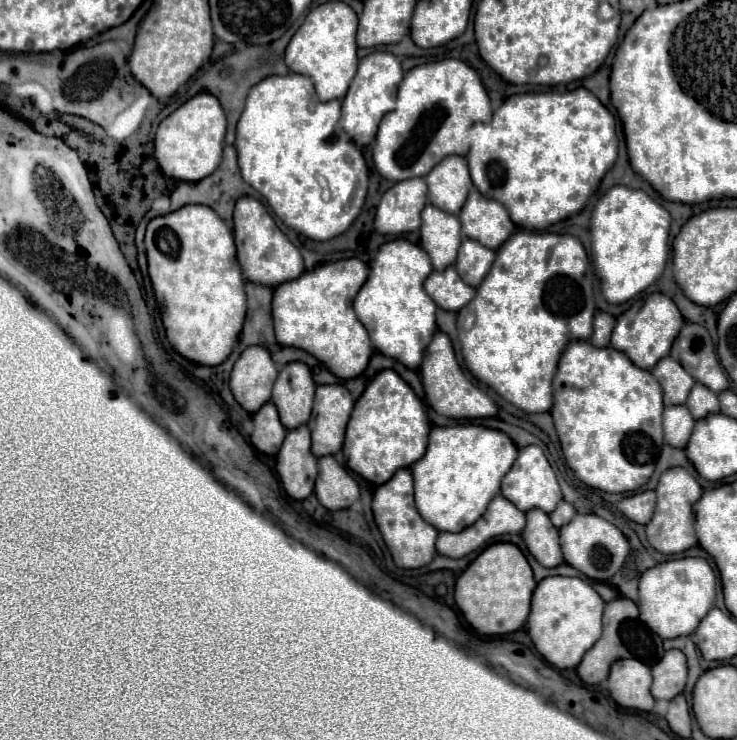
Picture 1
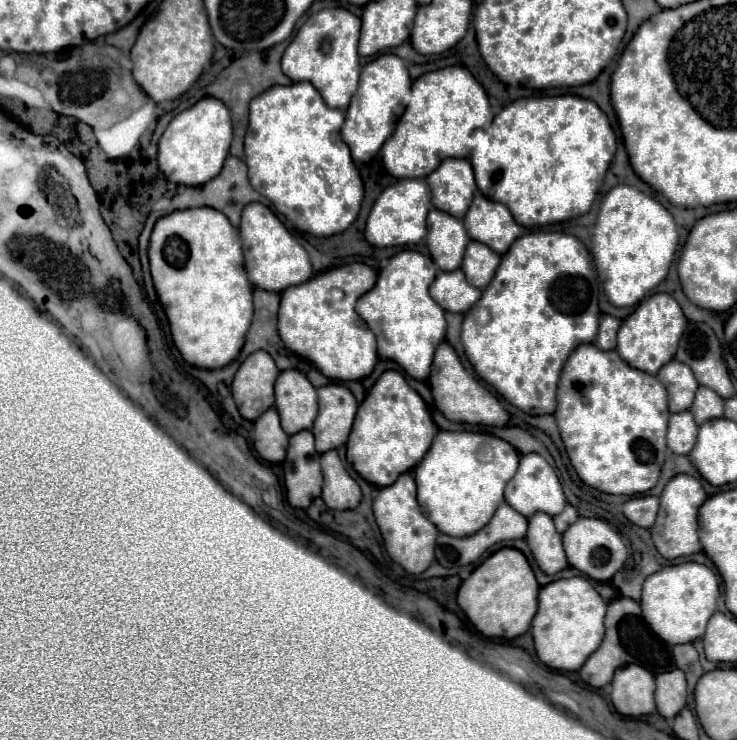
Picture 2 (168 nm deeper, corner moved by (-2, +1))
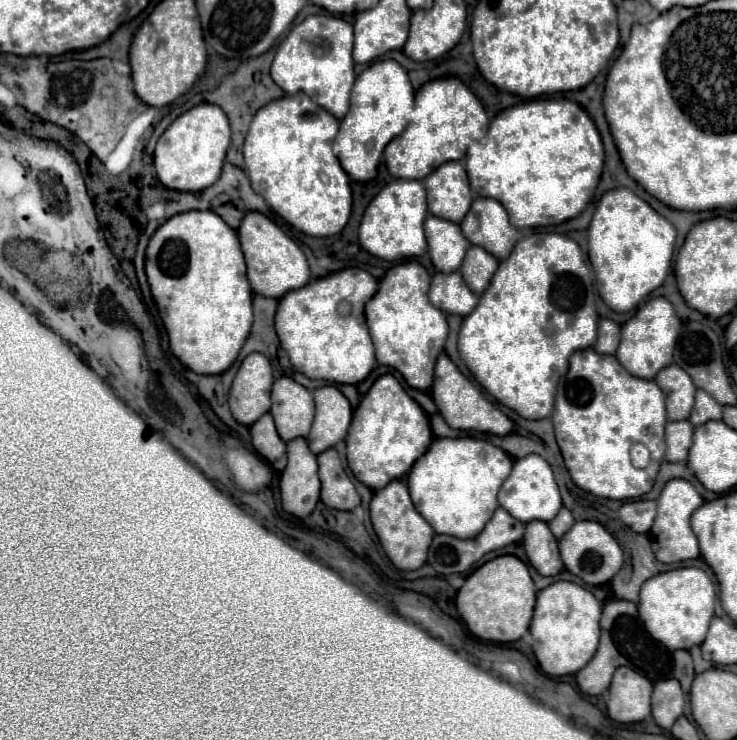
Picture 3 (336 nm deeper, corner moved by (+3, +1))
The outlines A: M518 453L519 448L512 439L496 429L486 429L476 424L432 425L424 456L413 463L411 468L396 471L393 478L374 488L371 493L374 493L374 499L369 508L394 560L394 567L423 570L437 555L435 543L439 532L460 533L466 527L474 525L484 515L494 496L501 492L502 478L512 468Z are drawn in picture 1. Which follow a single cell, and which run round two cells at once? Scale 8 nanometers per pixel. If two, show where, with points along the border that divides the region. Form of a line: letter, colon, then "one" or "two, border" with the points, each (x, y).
A: two, border (410, 468), (415, 508), (438, 532)

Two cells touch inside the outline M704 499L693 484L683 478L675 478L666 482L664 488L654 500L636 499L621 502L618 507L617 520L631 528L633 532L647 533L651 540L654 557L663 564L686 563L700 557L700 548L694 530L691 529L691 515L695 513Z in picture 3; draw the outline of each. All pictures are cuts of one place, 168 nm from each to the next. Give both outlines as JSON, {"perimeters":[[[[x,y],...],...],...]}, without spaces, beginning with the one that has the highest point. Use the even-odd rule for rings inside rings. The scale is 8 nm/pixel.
{"perimeters":[[[[675,478],[666,482],[656,498],[656,518],[648,532],[654,557],[663,564],[686,563],[700,557],[700,548],[694,530],[691,529],[691,515],[695,513],[704,499],[693,484],[683,478]]],[[[636,499],[632,501],[621,502],[618,507],[617,520],[621,524],[631,528],[633,532],[647,533],[651,529],[656,518],[656,501]]]]}

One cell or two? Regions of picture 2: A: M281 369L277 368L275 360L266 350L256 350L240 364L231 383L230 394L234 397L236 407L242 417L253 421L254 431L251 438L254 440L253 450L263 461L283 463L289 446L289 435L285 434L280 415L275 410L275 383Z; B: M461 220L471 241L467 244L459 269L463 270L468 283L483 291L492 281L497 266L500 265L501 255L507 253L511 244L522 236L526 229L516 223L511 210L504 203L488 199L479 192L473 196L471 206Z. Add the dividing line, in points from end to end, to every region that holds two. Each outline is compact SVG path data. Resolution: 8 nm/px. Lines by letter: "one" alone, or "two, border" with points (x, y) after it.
A: two, border (274, 407), (266, 409), (253, 421)
B: two, border (471, 240), (483, 242), (500, 255)

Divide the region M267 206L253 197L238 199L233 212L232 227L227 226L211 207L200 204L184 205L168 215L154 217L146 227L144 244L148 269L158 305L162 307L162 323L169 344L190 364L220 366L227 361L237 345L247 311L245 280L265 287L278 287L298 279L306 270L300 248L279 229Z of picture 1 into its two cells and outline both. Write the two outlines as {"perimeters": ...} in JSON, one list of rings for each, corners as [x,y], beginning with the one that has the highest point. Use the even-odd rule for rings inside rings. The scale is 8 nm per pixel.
{"perimeters":[[[[245,196],[235,204],[232,230],[243,277],[257,285],[272,288],[298,279],[306,270],[300,248],[292,243],[276,223],[267,206],[259,199]]],[[[188,204],[168,215],[154,217],[148,223],[145,235],[153,295],[162,307],[162,323],[169,344],[190,364],[220,366],[233,353],[247,314],[245,277],[238,263],[232,227],[227,226],[211,207]]]]}

